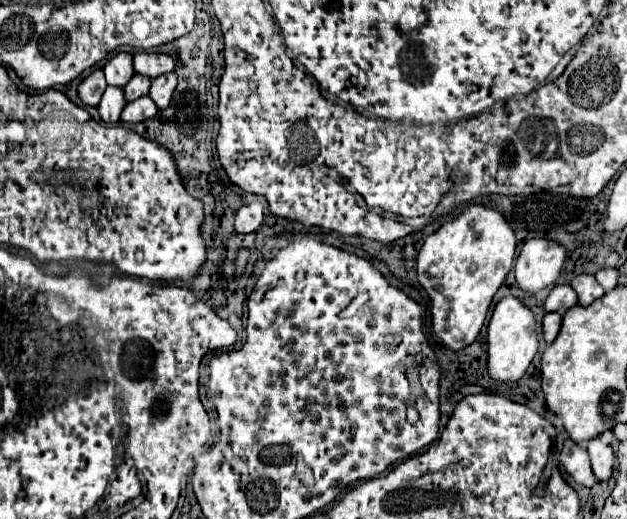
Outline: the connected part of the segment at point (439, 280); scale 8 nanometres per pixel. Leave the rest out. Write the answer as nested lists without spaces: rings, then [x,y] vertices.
[[[479,204],[467,206],[457,218],[443,224],[435,234],[431,234],[425,240],[417,256],[417,282],[429,296],[433,332],[441,338],[441,342],[449,350],[461,350],[477,340],[481,326],[487,318],[489,304],[513,266],[515,246],[517,246],[515,234],[511,232],[511,226],[505,222],[505,218],[499,212],[483,208]]]

